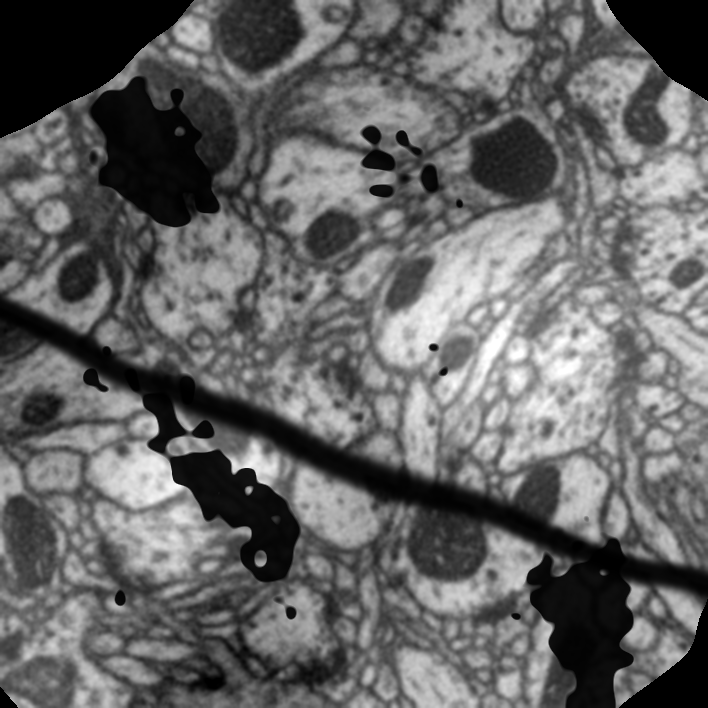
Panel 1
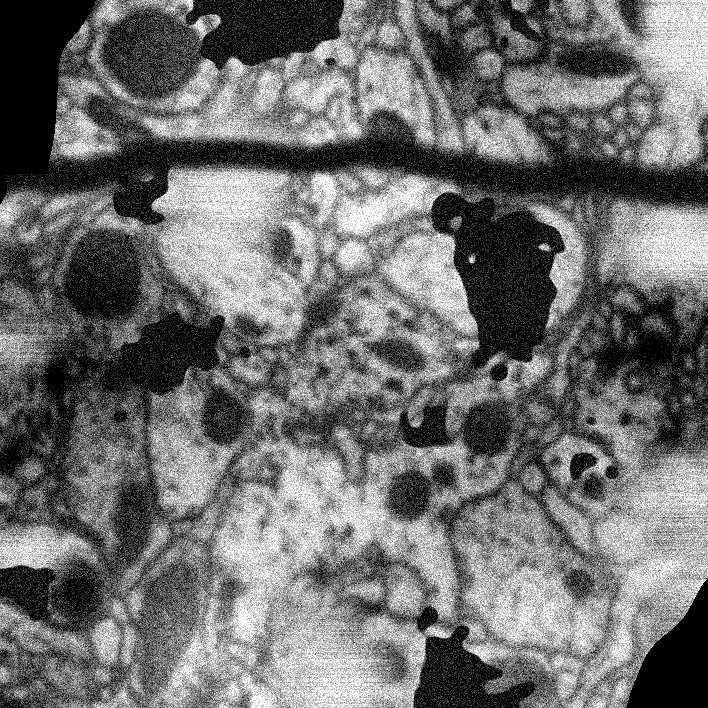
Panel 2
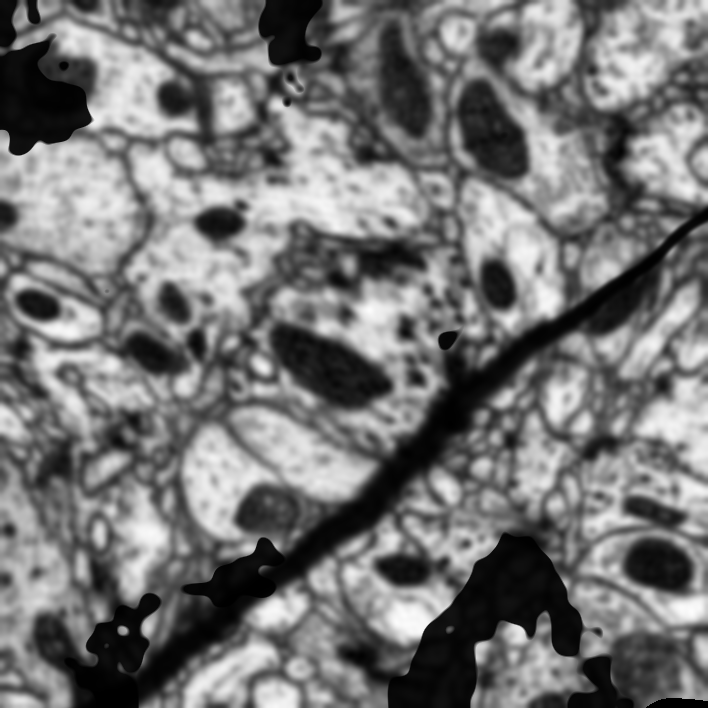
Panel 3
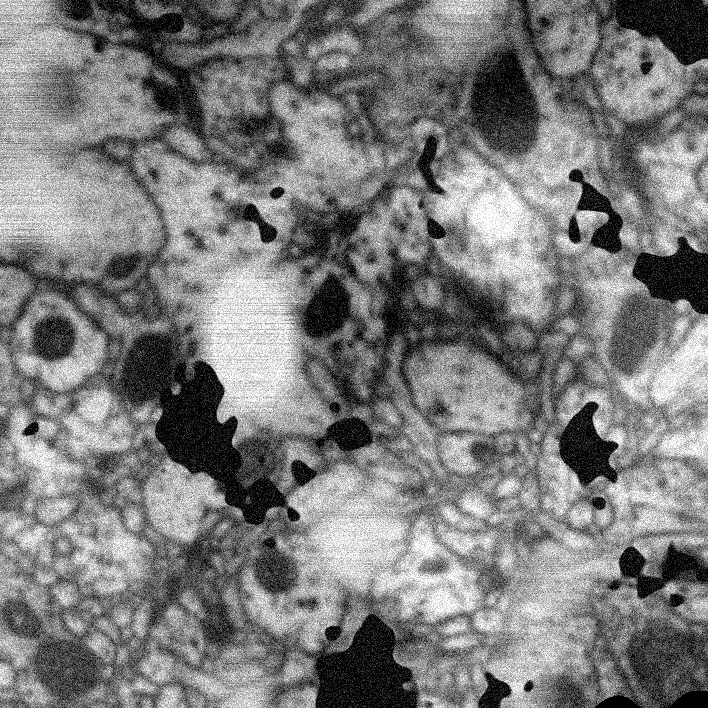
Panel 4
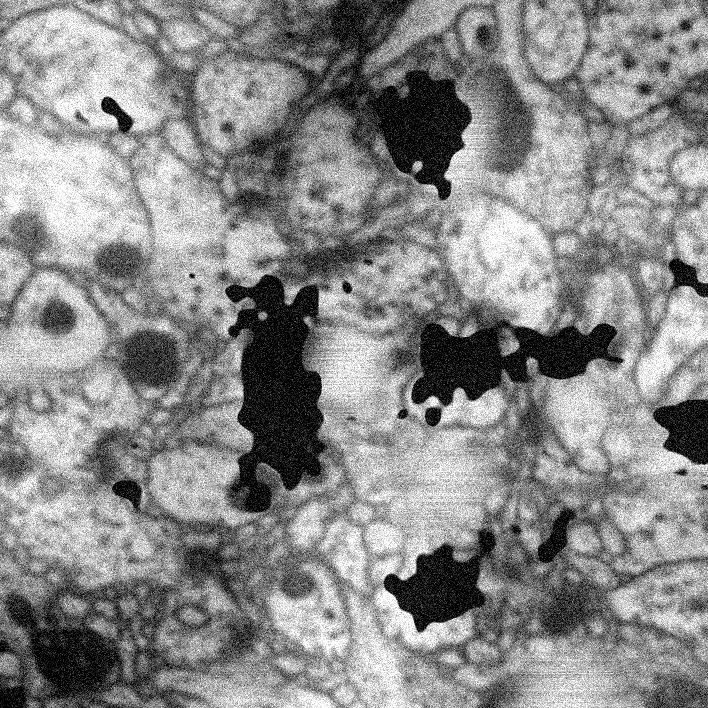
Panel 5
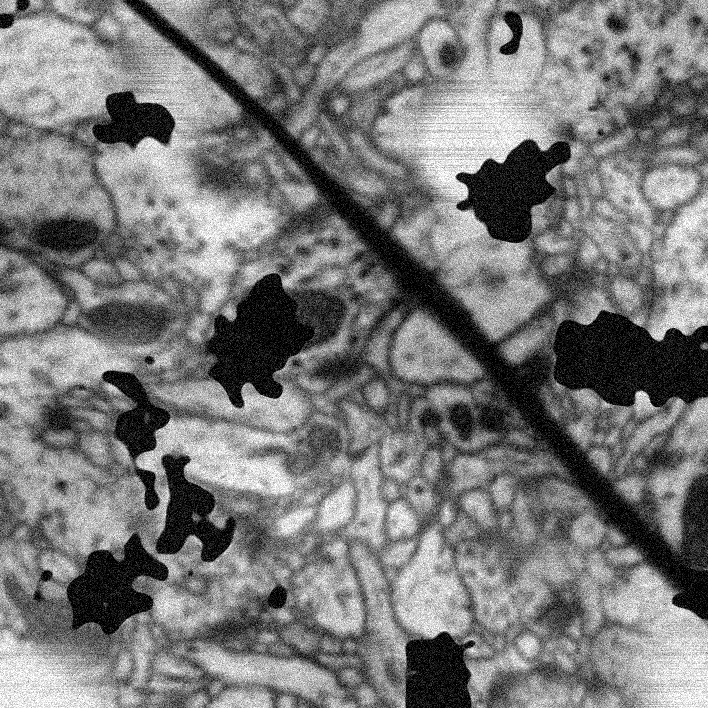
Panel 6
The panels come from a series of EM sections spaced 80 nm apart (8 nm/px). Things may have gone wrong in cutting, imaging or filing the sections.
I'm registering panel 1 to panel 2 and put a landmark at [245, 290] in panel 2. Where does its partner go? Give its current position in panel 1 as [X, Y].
[434, 296]

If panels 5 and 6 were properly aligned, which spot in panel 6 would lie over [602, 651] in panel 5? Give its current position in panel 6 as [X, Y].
[579, 648]

